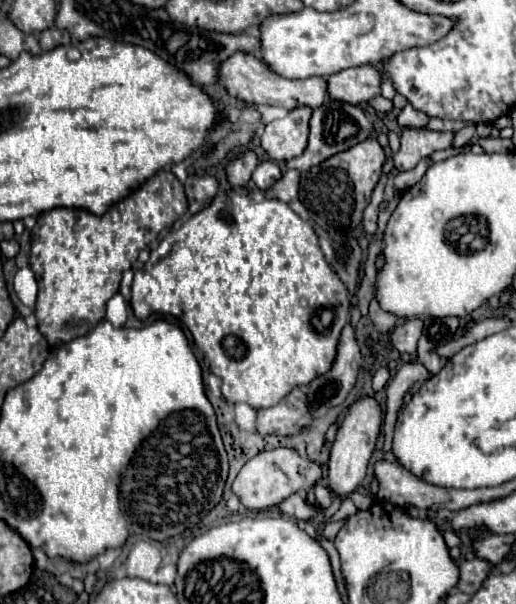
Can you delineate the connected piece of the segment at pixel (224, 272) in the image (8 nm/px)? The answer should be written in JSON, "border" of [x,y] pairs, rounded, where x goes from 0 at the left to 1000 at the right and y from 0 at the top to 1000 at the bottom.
{"border":[[[426,316],[419,325],[407,343],[360,363],[349,373],[349,379],[329,382],[326,392],[291,419],[287,435],[275,445],[267,445],[260,455],[252,505],[260,512],[260,522],[275,531],[287,528],[291,515],[298,515],[310,522],[333,522],[349,528],[357,538],[364,538],[364,548],[376,558],[380,575],[395,584],[395,591],[407,601],[407,614],[430,627],[434,661],[446,667],[481,667],[492,677],[508,677],[508,674],[535,671],[547,657],[554,657],[554,651],[562,651],[562,644],[578,637],[597,637],[616,621],[628,621],[643,611],[643,601],[651,594],[659,548],[674,535],[674,515],[678,515],[674,478],[632,435],[609,379],[593,366],[585,366],[554,336],[539,329],[488,329],[484,323],[457,320],[457,316]]]}

